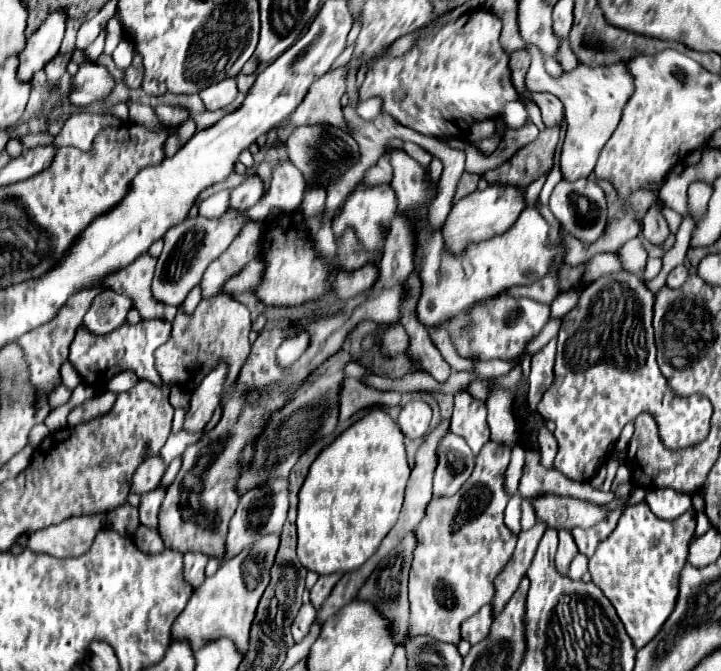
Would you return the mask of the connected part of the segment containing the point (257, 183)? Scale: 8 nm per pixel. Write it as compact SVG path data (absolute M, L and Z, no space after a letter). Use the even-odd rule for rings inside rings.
M249 174L233 192L229 208L251 208L255 206L265 192L265 182L257 174Z

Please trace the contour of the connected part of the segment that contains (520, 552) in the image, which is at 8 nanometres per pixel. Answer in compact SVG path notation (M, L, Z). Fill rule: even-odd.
M539 522L531 530L519 534L519 542L517 542L517 548L515 548L511 560L501 570L501 574L495 578L495 596L491 602L493 616L499 616L499 612L505 608L505 604L511 600L513 592L517 590L521 578L525 576L525 572L533 560L533 554L537 550L537 544L539 544L545 528L547 526L543 522Z

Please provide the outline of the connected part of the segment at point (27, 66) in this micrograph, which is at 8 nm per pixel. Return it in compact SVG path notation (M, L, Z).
M53 12L39 26L39 30L27 40L25 50L19 54L17 66L19 80L31 80L35 72L43 70L45 64L55 58L65 34L65 20L67 16L63 12Z

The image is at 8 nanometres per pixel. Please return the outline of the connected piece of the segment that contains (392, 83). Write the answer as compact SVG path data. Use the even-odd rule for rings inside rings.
M482 9L467 12L419 40L405 56L379 58L367 72L359 88L359 98L367 100L371 96L381 96L385 112L389 112L403 126L427 136L457 136L459 128L463 128L463 124L467 122L497 118L507 102L519 98L519 92L511 80L507 52L503 50L499 41L502 27L499 16L495 16L493 12Z

